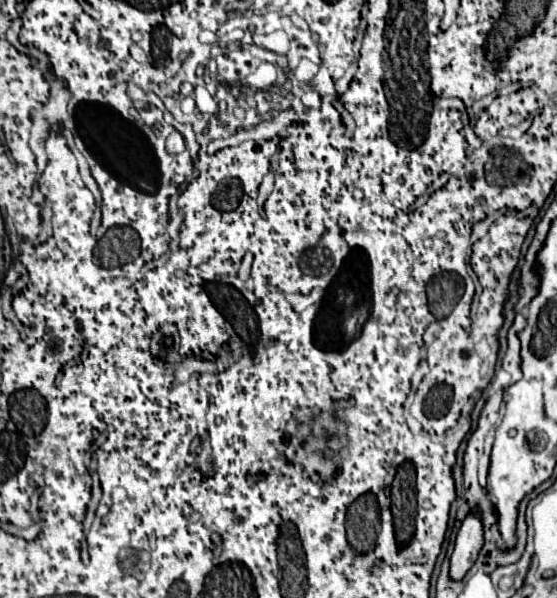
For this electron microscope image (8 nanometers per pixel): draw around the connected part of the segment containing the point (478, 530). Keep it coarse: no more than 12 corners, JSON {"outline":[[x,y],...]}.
{"outline":[[472,511],[460,525],[450,577],[460,581],[484,545],[484,527]]}

